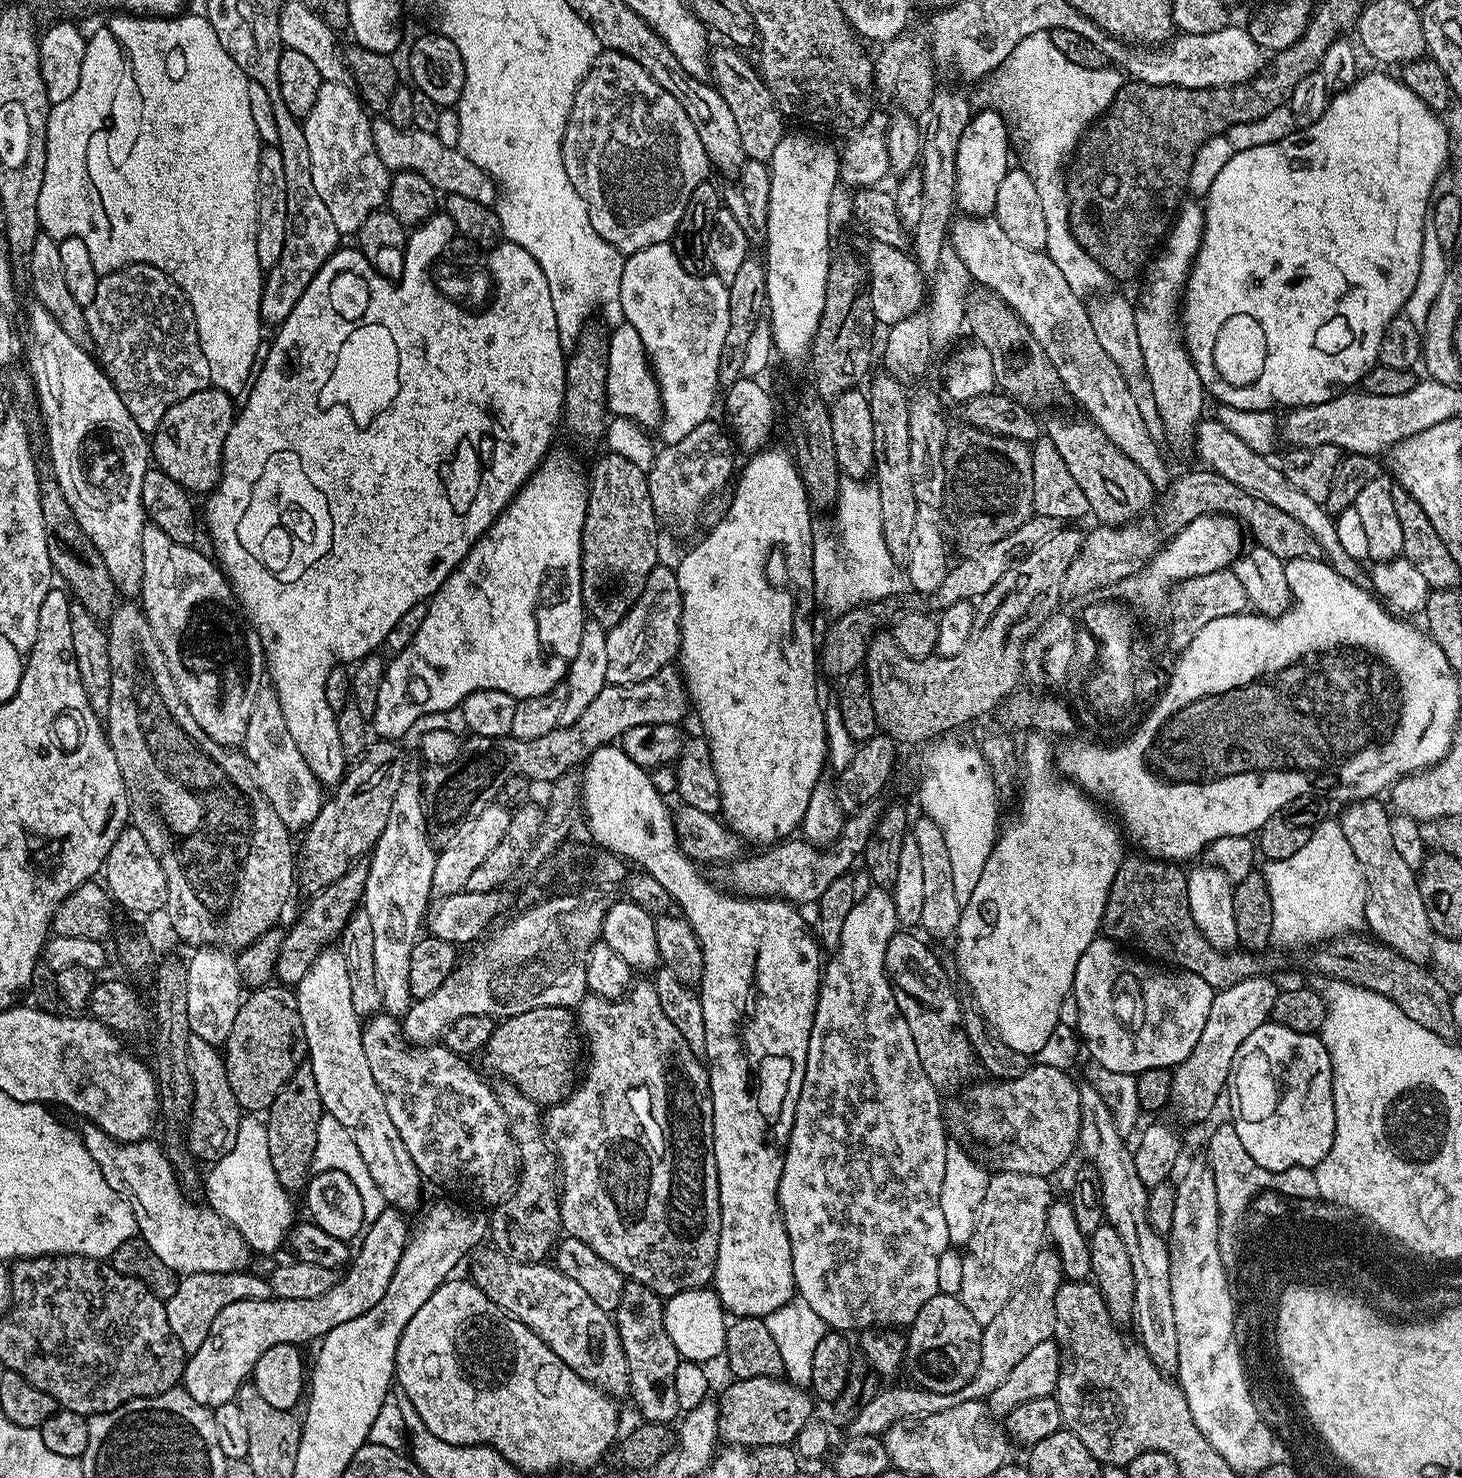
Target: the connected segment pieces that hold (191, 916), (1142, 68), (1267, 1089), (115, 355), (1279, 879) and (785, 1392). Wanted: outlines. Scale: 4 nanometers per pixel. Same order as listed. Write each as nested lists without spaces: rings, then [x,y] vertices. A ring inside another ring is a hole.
[[[124,602],[115,609],[107,631],[108,649],[110,650],[110,702],[108,703],[108,714],[106,717],[106,735],[108,745],[114,750],[118,758],[118,766],[122,774],[130,781],[130,820],[131,823],[146,838],[150,850],[160,859],[162,870],[166,874],[166,886],[168,887],[168,902],[166,909],[169,912],[170,922],[173,923],[173,929],[177,932],[179,939],[184,944],[196,944],[192,946],[207,946],[212,950],[239,950],[250,946],[259,936],[269,932],[271,928],[277,927],[280,915],[284,912],[284,903],[288,900],[288,895],[294,888],[294,848],[292,852],[292,840],[288,828],[283,825],[282,818],[274,814],[274,810],[266,802],[264,797],[260,800],[260,808],[248,808],[248,800],[232,788],[231,775],[224,773],[221,761],[212,764],[217,758],[211,751],[203,748],[196,741],[198,729],[193,724],[190,714],[186,711],[180,702],[179,696],[171,694],[169,689],[162,690],[160,685],[171,685],[172,679],[169,676],[169,670],[164,669],[163,661],[160,658],[158,645],[154,642],[154,630],[150,626],[147,615],[135,603]]]
[[[1229,26],[1216,33],[1197,36],[1180,34],[1171,41],[1171,44],[1172,49],[1162,53],[1157,60],[1144,60],[1137,66],[1134,74],[1137,81],[1173,84],[1179,88],[1229,89],[1255,81],[1252,79],[1264,68],[1265,49],[1258,47],[1244,26],[1240,28]]]
[[[1271,1022],[1258,1026],[1258,1030],[1254,1030],[1254,1034],[1250,1034],[1250,1038],[1246,1038],[1246,1042],[1242,1042],[1242,1046],[1238,1046],[1236,1060],[1232,1063],[1230,1084],[1233,1089],[1236,1087],[1236,1093],[1232,1096],[1230,1121],[1237,1128],[1238,1137],[1241,1138],[1246,1152],[1256,1162],[1257,1167],[1265,1168],[1273,1174],[1279,1174],[1279,1172],[1282,1174],[1292,1166],[1302,1165],[1305,1168],[1315,1169],[1316,1165],[1322,1162],[1322,1158],[1326,1156],[1330,1146],[1334,1144],[1334,1090],[1332,1089],[1332,1059],[1319,1035],[1311,1032],[1296,1033],[1286,1026]]]
[[[137,264],[101,275],[98,294],[94,294],[94,302],[87,304],[83,311],[86,336],[92,339],[91,347],[104,369],[104,375],[110,378],[130,418],[134,418],[145,434],[156,431],[162,414],[166,414],[170,406],[211,385],[210,366],[206,362],[206,354],[202,354],[194,310],[188,305],[184,291],[166,274],[162,274],[162,270],[148,264]]]
[[[1324,818],[1319,821],[1311,829],[1306,846],[1302,846],[1294,854],[1290,854],[1281,860],[1268,860],[1265,863],[1265,868],[1262,868],[1262,875],[1266,886],[1270,890],[1270,898],[1272,899],[1272,939],[1277,945],[1282,942],[1298,942],[1301,938],[1319,938],[1320,936],[1332,936],[1333,930],[1342,930],[1343,927],[1354,926],[1355,915],[1358,912],[1358,906],[1362,902],[1370,899],[1370,892],[1368,892],[1368,884],[1364,881],[1366,869],[1361,864],[1359,858],[1354,854],[1354,850],[1350,848],[1350,842],[1346,842],[1346,838],[1342,834],[1342,826],[1335,819],[1328,820]]]
[[[767,1376],[749,1380],[731,1381],[732,1385],[720,1396],[718,1403],[718,1436],[732,1446],[755,1446],[757,1444],[787,1444],[796,1439],[798,1430],[811,1419],[811,1406],[807,1391],[793,1388],[787,1382]]]

